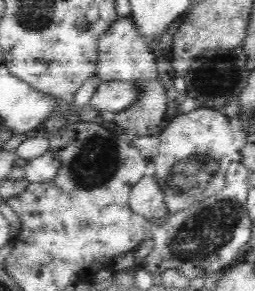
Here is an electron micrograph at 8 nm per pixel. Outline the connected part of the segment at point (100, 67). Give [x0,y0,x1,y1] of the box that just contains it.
[96,17,158,82]

